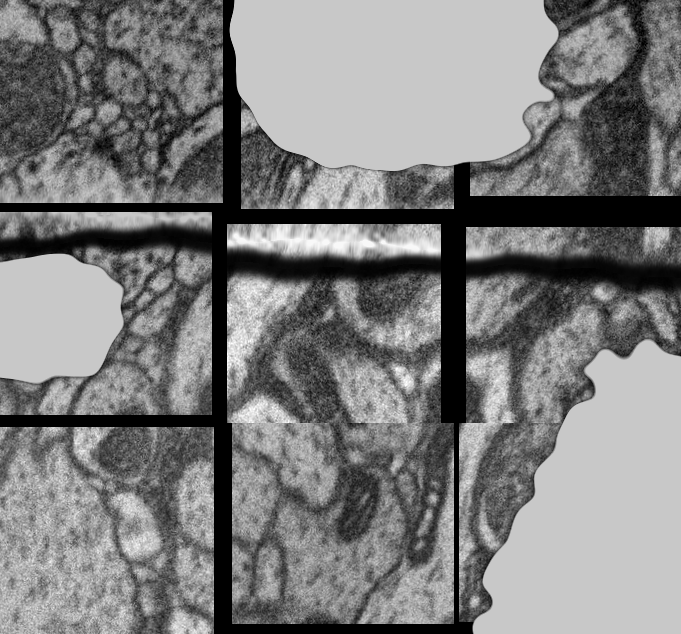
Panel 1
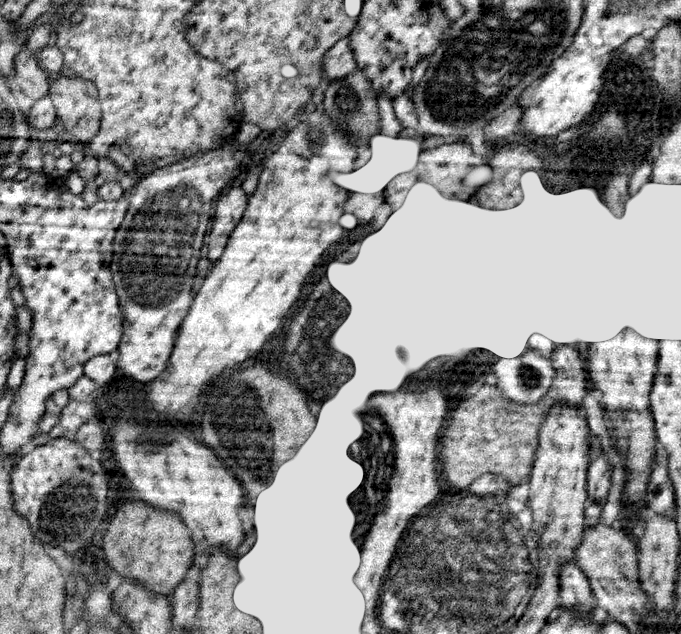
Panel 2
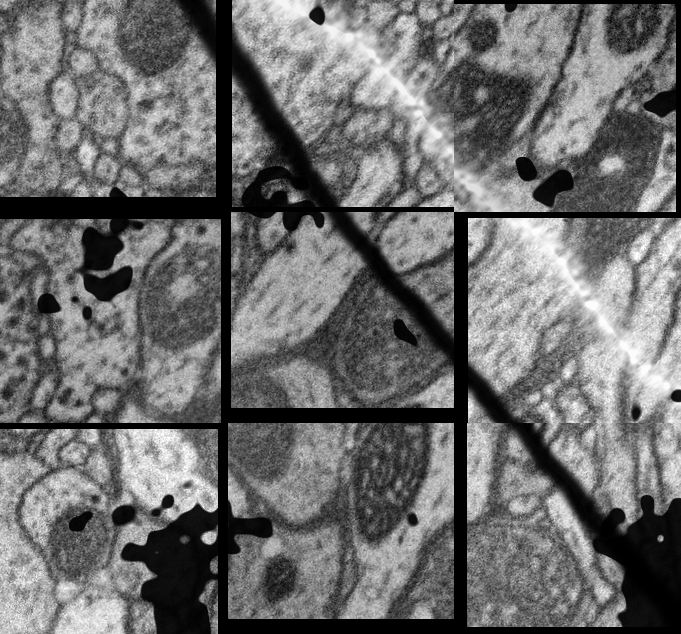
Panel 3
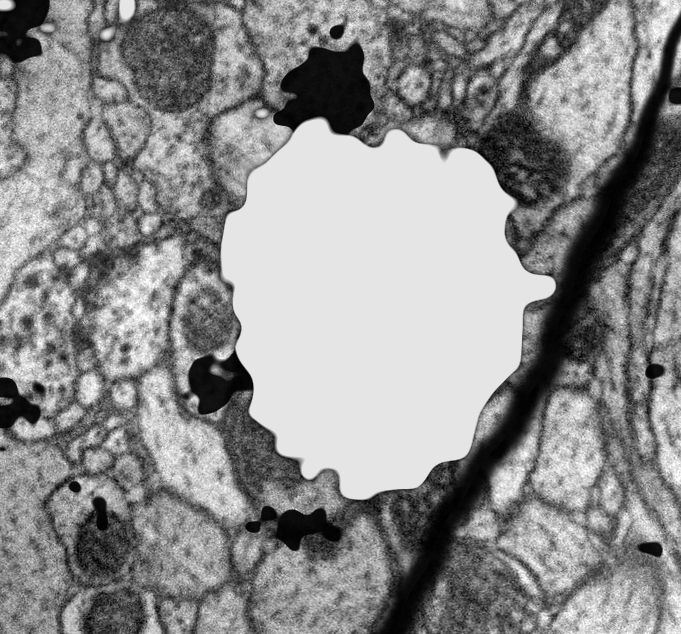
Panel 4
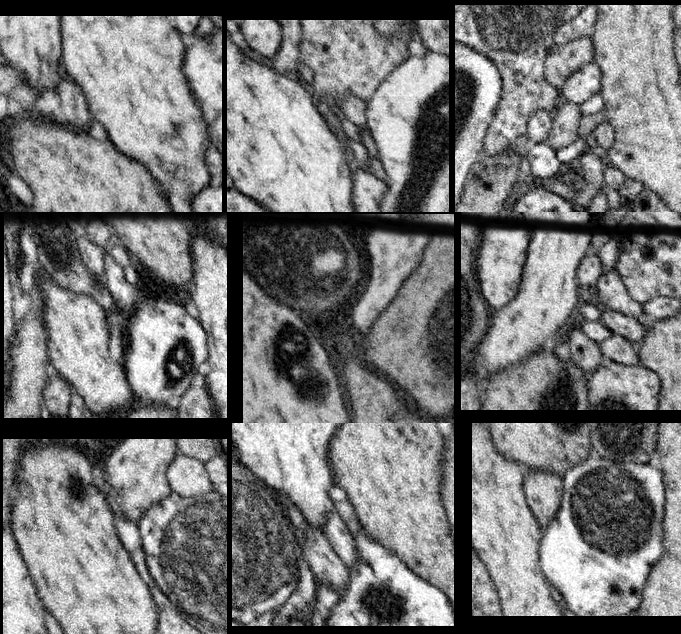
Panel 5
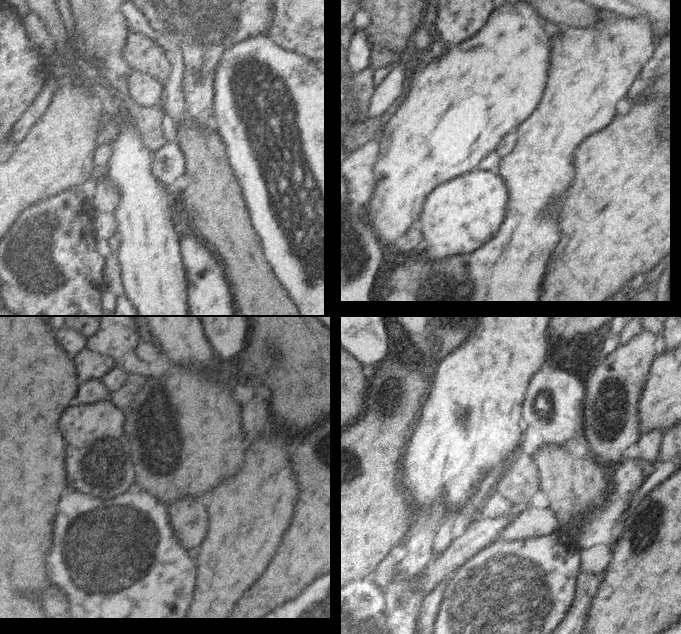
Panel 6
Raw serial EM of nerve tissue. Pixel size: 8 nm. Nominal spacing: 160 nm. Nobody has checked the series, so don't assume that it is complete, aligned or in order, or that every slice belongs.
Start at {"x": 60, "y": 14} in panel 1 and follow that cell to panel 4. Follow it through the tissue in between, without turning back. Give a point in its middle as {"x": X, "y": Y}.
{"x": 100, "y": 145}

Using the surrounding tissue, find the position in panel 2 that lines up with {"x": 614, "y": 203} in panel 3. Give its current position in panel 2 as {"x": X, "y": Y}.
{"x": 629, "y": 152}

